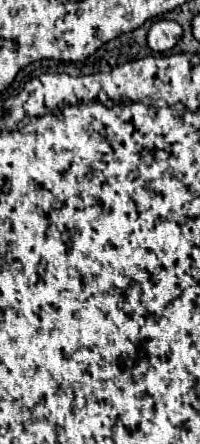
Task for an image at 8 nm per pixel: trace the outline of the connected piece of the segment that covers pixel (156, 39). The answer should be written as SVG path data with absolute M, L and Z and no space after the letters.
M157 21L151 25L147 43L153 51L169 51L175 47L175 43L181 39L183 29L177 21Z

